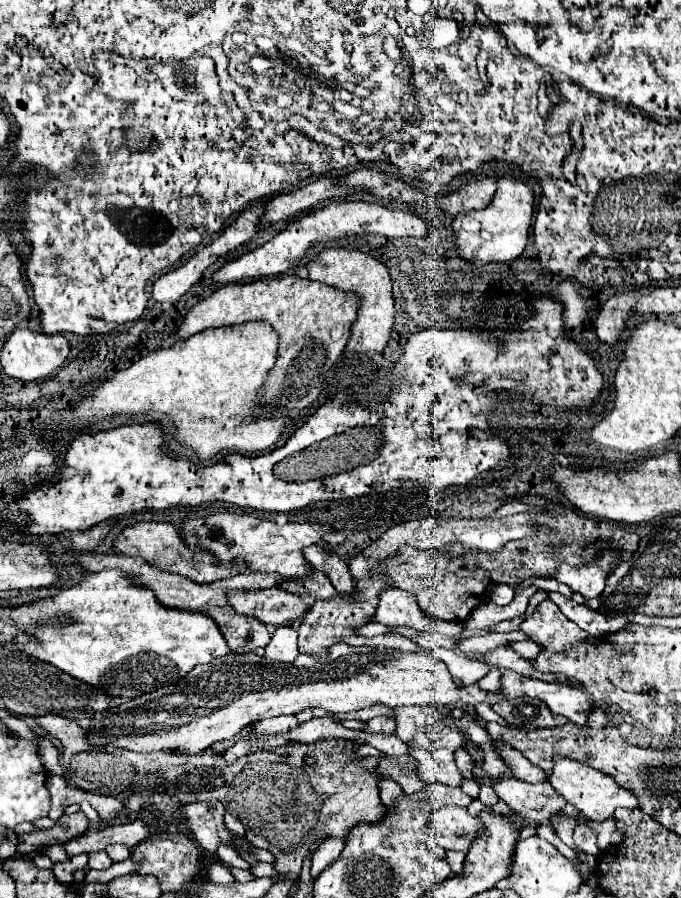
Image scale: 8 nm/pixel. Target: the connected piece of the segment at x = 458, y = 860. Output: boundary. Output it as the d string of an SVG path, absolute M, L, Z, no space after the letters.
M457 852L457 854L447 854L447 862L449 862L451 872L453 872L455 876L461 874L461 870L463 870L463 862L465 862L465 856L467 856L467 854L461 854L461 852Z

